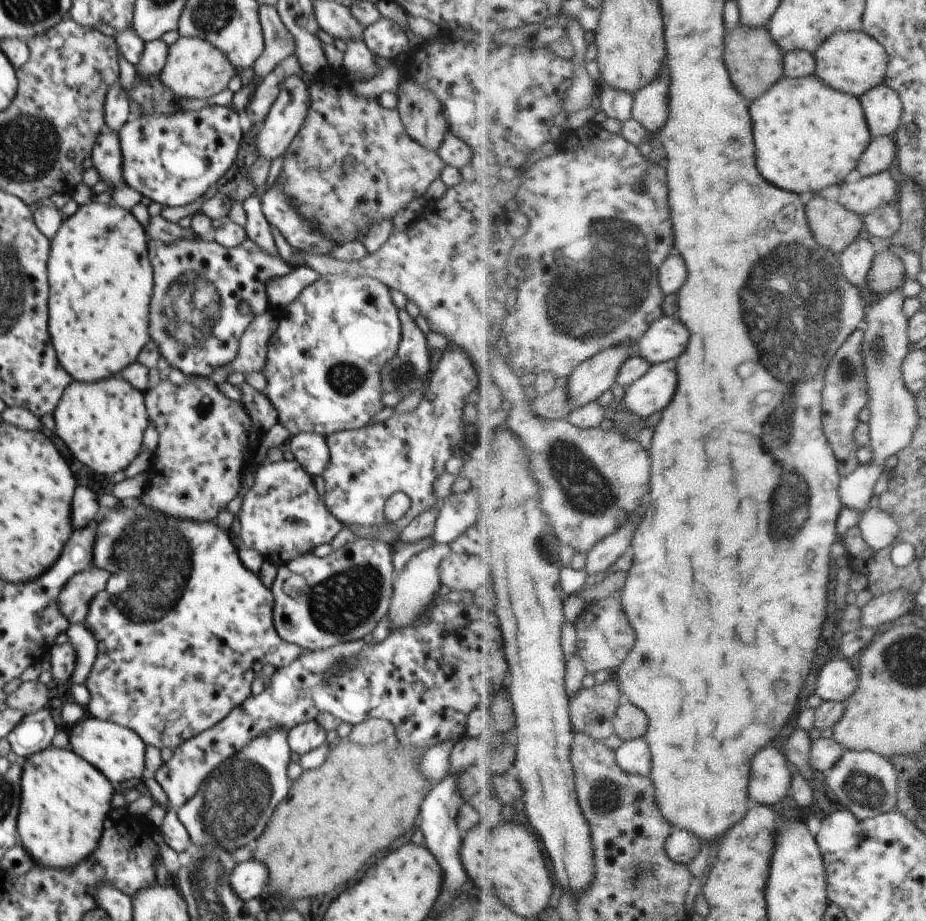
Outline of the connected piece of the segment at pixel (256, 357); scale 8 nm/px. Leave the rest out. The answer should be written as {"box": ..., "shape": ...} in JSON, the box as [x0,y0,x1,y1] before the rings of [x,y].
{"box":[209,311,278,384],"shape":[[[275,311],[258,314],[246,328],[240,338],[238,356],[228,366],[216,368],[209,379],[215,384],[227,380],[234,372],[262,372],[266,366],[266,354],[268,354],[268,343],[272,340],[272,334],[278,326]]]}

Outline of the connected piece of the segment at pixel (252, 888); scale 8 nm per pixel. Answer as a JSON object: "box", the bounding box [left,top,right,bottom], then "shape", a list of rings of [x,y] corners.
{"box":[228,860,268,902],"shape":[[[248,860],[238,863],[228,877],[229,888],[238,894],[240,900],[247,902],[252,898],[260,898],[264,884],[268,880],[268,870],[258,860]]]}

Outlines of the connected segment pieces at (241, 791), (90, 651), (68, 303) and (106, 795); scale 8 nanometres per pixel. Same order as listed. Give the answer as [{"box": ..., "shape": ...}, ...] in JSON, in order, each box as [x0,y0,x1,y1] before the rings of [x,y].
[{"box":[177,728,292,852],"shape":[[[272,728],[252,738],[240,752],[216,766],[199,784],[198,792],[177,810],[192,844],[198,847],[217,844],[232,852],[254,844],[266,828],[276,804],[282,802],[290,792],[292,782],[286,770],[292,753],[288,744],[288,730]]]},{"box":[65,622,97,684],"shape":[[[81,622],[69,624],[65,633],[76,650],[76,666],[72,672],[71,681],[73,684],[85,684],[96,660],[97,642],[93,634]]]},{"box":[48,199,153,382],"shape":[[[94,199],[84,205],[79,205],[73,215],[62,221],[58,232],[56,232],[56,236],[51,240],[50,258],[48,258],[48,282],[50,286],[48,330],[53,349],[56,350],[56,358],[59,359],[64,370],[74,378],[74,381],[96,382],[100,379],[110,378],[111,376],[119,376],[121,370],[124,370],[129,364],[137,360],[140,348],[144,344],[148,344],[150,340],[150,324],[148,324],[150,310],[148,310],[148,306],[150,306],[150,296],[152,296],[153,288],[153,268],[149,257],[148,241],[149,238],[145,227],[134,218],[130,210],[126,210],[114,202],[105,204],[99,203]]]},{"box":[17,748,114,869],"shape":[[[48,748],[24,759],[24,770],[20,776],[22,798],[18,815],[17,834],[24,850],[32,861],[44,868],[67,869],[80,864],[96,848],[104,832],[104,820],[110,818],[110,807],[114,786],[95,766],[88,764],[72,750]]]}]

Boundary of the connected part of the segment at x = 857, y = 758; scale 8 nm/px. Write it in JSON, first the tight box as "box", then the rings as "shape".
{"box":[827,750,900,819],"shape":[[[850,750],[846,756],[836,764],[836,768],[827,775],[828,784],[838,794],[838,798],[844,802],[846,809],[850,809],[861,819],[876,818],[888,814],[898,808],[898,784],[900,776],[896,772],[895,763],[883,754],[867,750]]]}

